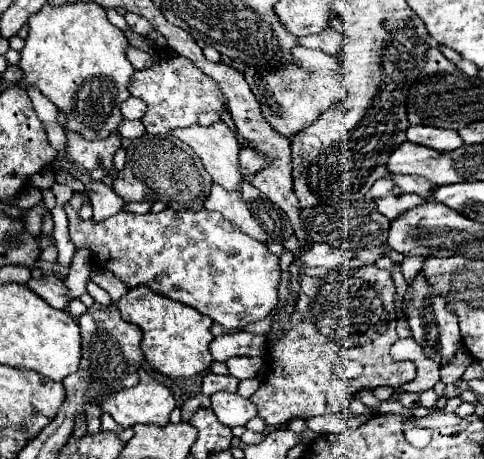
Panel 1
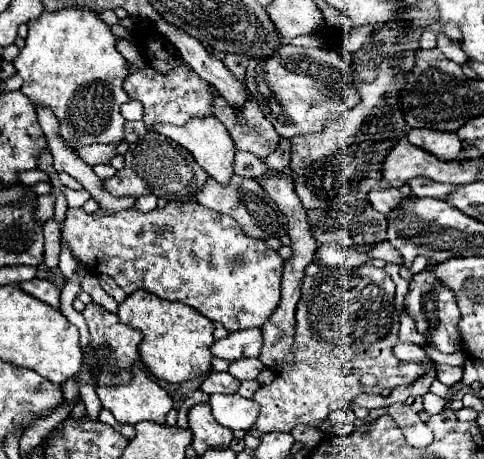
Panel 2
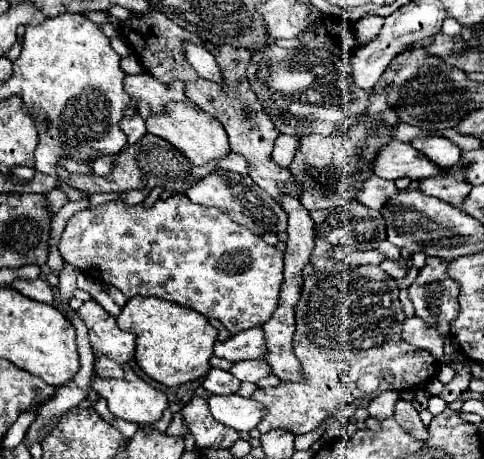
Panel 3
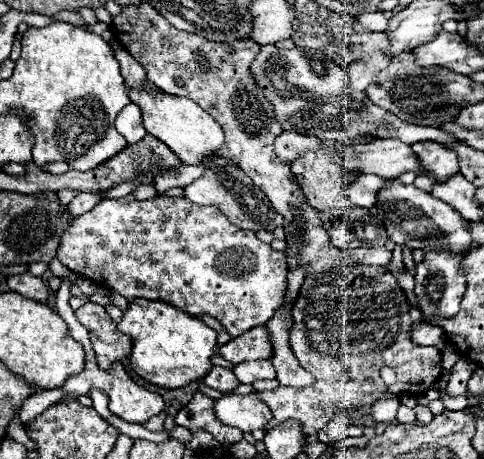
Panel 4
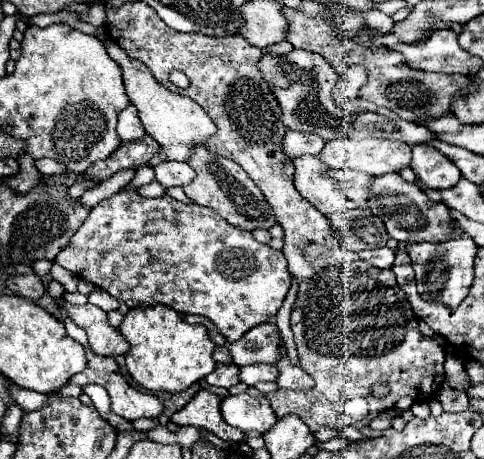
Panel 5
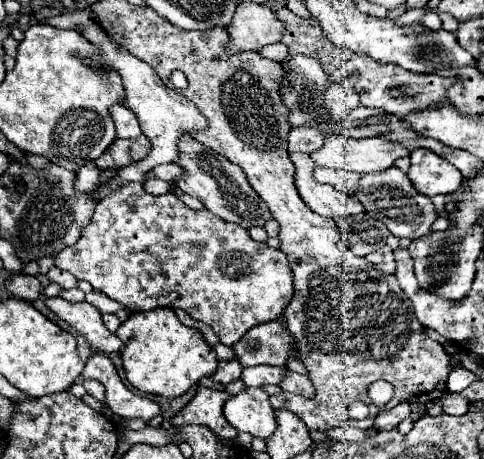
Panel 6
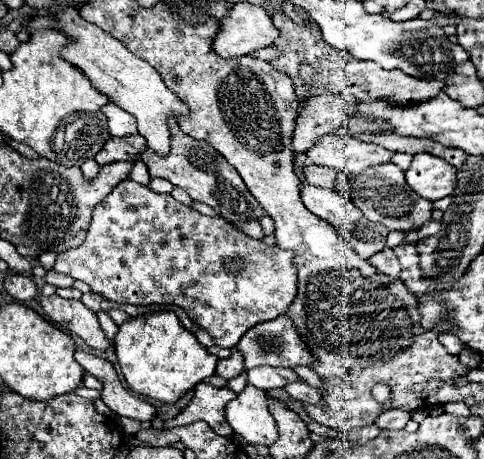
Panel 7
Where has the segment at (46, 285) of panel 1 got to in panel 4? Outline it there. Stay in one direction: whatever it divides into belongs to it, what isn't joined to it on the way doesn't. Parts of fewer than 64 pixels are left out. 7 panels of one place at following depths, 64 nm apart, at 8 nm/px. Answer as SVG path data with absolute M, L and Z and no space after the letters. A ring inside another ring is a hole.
M24 272L24 274L18 274L18 276L10 276L6 280L8 288L12 292L18 292L30 300L36 300L36 302L44 302L48 298L48 288L42 284L42 278L38 276L32 276L30 272Z

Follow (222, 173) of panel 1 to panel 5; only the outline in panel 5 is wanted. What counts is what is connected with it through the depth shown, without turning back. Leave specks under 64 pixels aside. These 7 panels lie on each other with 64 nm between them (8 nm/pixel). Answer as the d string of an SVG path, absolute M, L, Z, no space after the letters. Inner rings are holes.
M104 38L102 42L108 50L108 56L124 72L126 94L130 98L130 104L136 106L138 118L140 118L146 134L150 134L160 144L160 152L148 162L148 166L156 166L156 164L168 162L168 160L186 162L188 156L192 154L192 146L204 144L204 140L216 132L216 124L212 124L210 116L194 100L190 100L188 96L182 96L182 94L174 94L174 92L166 90L162 84L158 84L158 80L154 78L150 68L146 64L130 58L120 46L114 44L114 40Z

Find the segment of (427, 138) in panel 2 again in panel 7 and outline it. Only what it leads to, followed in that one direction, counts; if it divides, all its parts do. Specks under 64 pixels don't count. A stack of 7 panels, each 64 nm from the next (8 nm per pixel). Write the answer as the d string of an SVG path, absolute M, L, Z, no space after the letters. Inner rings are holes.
M426 152L416 154L406 170L406 182L422 198L436 202L448 196L456 186L456 168L452 168L446 160L428 156Z

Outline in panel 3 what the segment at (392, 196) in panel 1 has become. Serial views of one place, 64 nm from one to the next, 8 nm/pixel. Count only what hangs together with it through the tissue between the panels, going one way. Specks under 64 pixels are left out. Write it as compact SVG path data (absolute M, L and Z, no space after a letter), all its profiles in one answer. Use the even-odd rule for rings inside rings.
M370 176L368 180L364 180L362 188L354 194L354 200L372 210L380 210L384 200L388 200L388 196L392 196L392 192L398 192L394 182L382 180L378 176Z

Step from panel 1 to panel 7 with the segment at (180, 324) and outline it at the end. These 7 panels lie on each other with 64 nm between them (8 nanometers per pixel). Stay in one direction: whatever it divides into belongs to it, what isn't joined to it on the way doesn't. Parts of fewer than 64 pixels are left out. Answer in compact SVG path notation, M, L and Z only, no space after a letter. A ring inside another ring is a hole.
M152 312L124 322L114 338L114 352L128 388L140 396L174 404L196 384L216 372L218 358L180 326L174 312Z

